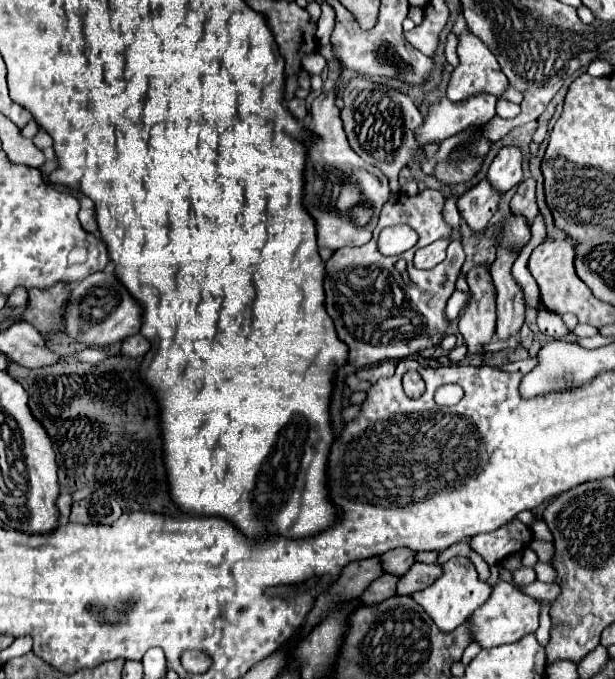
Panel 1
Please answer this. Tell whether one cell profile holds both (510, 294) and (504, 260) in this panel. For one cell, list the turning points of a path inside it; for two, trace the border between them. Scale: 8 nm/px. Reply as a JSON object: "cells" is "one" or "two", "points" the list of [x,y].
{"cells":"one","points":[[511,293]]}

